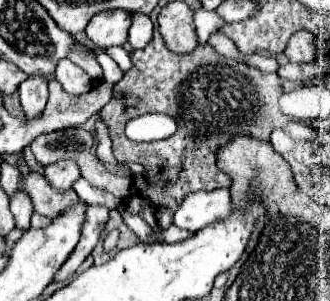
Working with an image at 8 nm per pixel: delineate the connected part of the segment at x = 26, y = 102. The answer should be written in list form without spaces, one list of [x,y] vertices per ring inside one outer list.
[[[28,77],[26,81],[20,83],[18,87],[18,95],[20,95],[20,105],[26,117],[36,117],[44,105],[46,105],[46,97],[48,97],[48,79],[44,77]]]

